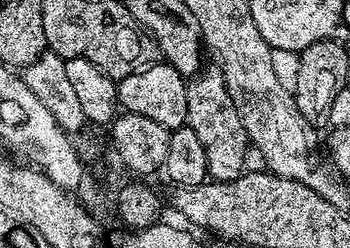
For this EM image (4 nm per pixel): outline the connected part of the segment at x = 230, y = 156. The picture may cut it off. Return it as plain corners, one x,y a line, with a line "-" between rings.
215,64
205,65
199,74
193,74
187,79
187,84
186,125
194,128
194,133
202,143
208,178
218,182
234,180
239,174
245,173
244,161
250,143
246,128
242,124
242,116
238,116
238,108
234,108
234,100
230,100
230,92
226,88
226,80
220,67

